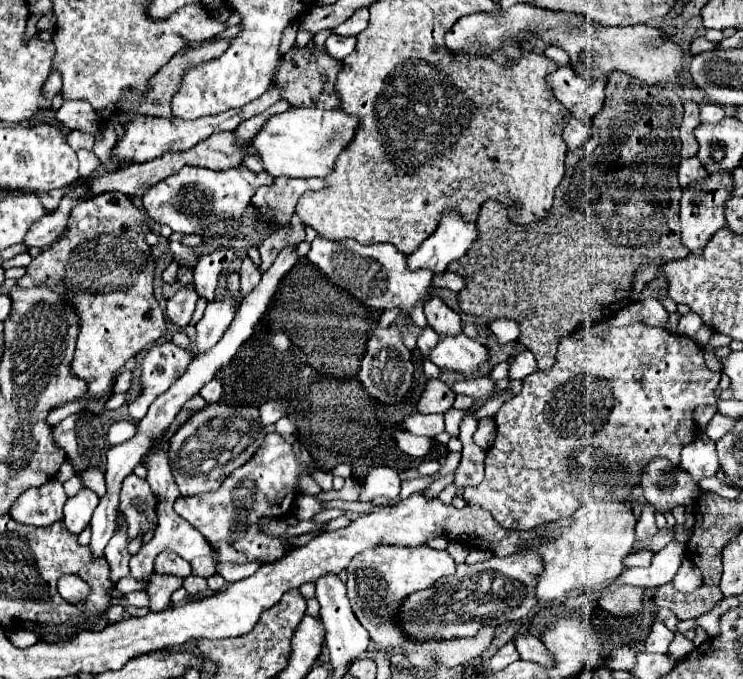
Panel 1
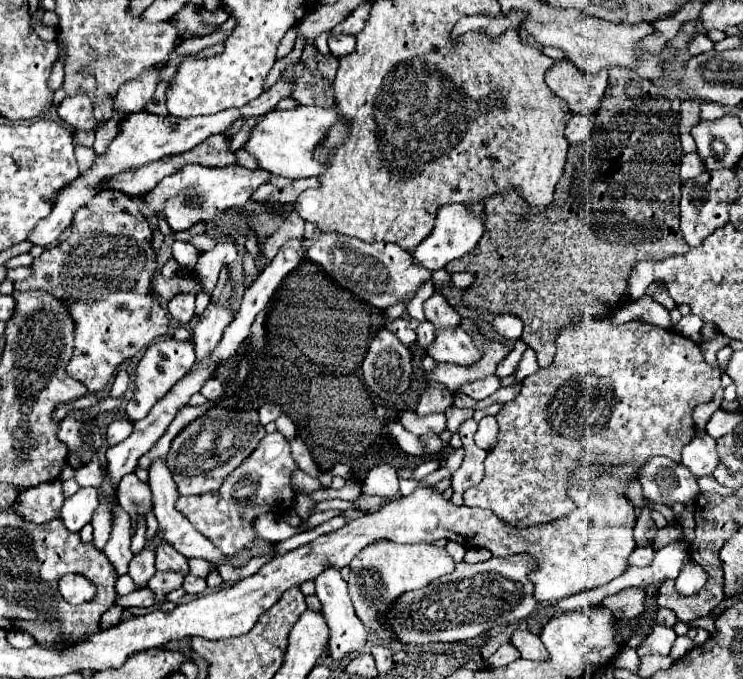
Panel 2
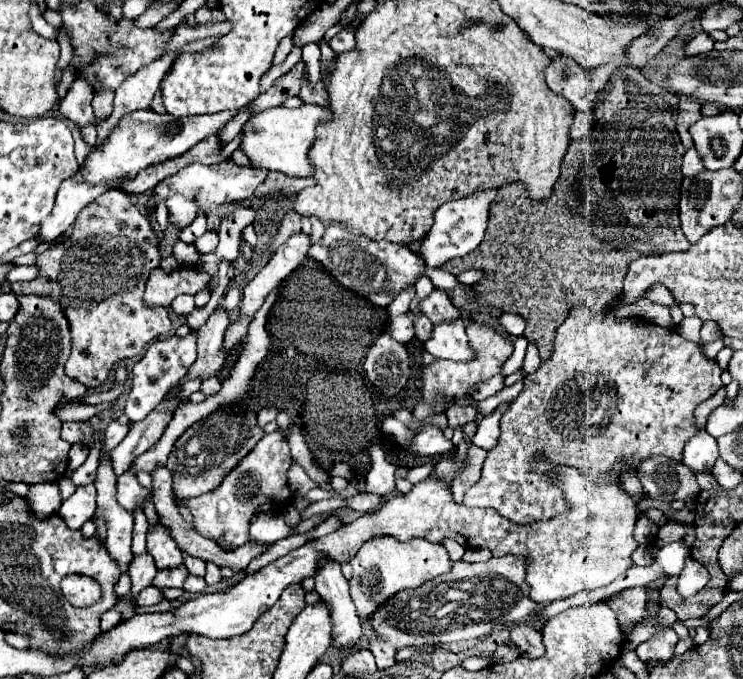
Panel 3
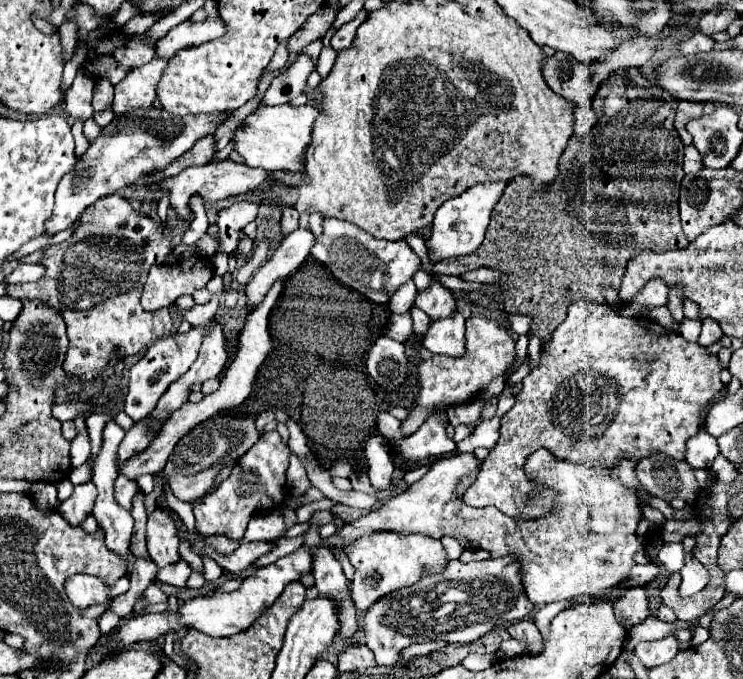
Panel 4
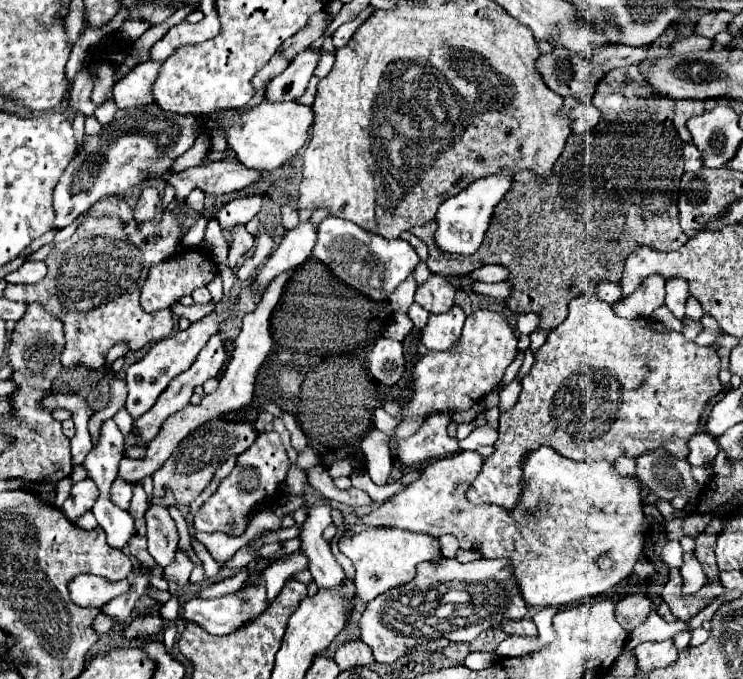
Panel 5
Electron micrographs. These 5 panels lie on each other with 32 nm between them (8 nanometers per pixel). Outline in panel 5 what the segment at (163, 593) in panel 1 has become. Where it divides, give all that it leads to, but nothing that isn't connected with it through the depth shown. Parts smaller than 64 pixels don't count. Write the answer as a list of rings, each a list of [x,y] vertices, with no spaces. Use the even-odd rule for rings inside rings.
[[[178,550],[176,560],[162,570],[162,578],[168,582],[176,582],[178,586],[184,586],[190,578],[190,572],[192,572],[192,562],[182,550]]]

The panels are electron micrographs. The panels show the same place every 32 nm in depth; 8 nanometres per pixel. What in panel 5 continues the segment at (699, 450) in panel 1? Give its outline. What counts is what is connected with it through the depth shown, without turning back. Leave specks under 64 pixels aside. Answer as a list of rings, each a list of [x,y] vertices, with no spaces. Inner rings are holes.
[[[696,434],[688,440],[688,462],[692,466],[708,466],[716,454],[718,454],[718,444],[710,434]]]

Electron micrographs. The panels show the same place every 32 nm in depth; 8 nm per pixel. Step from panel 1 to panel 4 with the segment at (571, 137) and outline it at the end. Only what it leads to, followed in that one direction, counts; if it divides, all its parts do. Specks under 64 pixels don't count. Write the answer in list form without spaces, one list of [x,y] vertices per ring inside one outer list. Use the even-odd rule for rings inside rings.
[[[574,108],[574,136],[584,136],[596,124],[594,108]]]

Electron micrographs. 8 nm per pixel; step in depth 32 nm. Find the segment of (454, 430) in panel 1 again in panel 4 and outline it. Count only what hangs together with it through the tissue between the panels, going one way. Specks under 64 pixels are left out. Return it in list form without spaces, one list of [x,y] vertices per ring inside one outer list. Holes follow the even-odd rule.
[[[474,400],[466,406],[448,406],[448,424],[458,426],[458,424],[476,424],[480,420],[480,410],[482,410],[482,400]]]

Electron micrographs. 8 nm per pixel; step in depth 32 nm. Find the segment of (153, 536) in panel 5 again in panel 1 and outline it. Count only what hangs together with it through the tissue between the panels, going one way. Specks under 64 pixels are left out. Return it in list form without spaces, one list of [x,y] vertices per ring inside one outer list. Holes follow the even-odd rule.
[[[162,552],[156,558],[154,572],[156,574],[172,574],[172,576],[178,576],[178,578],[186,578],[186,576],[192,574],[192,568],[190,568],[190,562],[180,560],[180,556],[176,556],[174,552]]]

